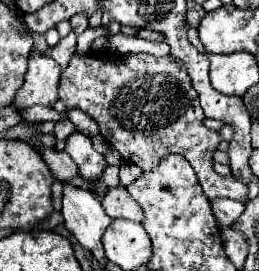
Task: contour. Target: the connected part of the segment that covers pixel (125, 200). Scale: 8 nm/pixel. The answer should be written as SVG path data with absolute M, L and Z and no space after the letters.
M123 186L109 188L109 192L103 198L103 208L111 218L127 218L127 220L143 222L143 210Z

